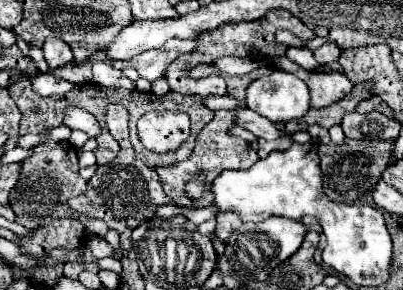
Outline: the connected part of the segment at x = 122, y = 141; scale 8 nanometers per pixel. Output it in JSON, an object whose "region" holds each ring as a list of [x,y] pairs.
{"region":[[[119,103],[107,105],[107,127],[109,127],[111,135],[117,139],[117,143],[121,145],[121,151],[111,165],[97,169],[97,173],[89,181],[89,189],[85,195],[69,199],[69,207],[73,211],[79,211],[87,217],[103,219],[111,229],[115,229],[119,233],[123,233],[125,229],[135,229],[137,225],[149,221],[153,217],[157,205],[169,203],[163,187],[159,185],[155,169],[147,167],[141,159],[135,157],[133,147],[129,143],[127,121],[129,121],[129,113],[123,105],[119,105]]]}

